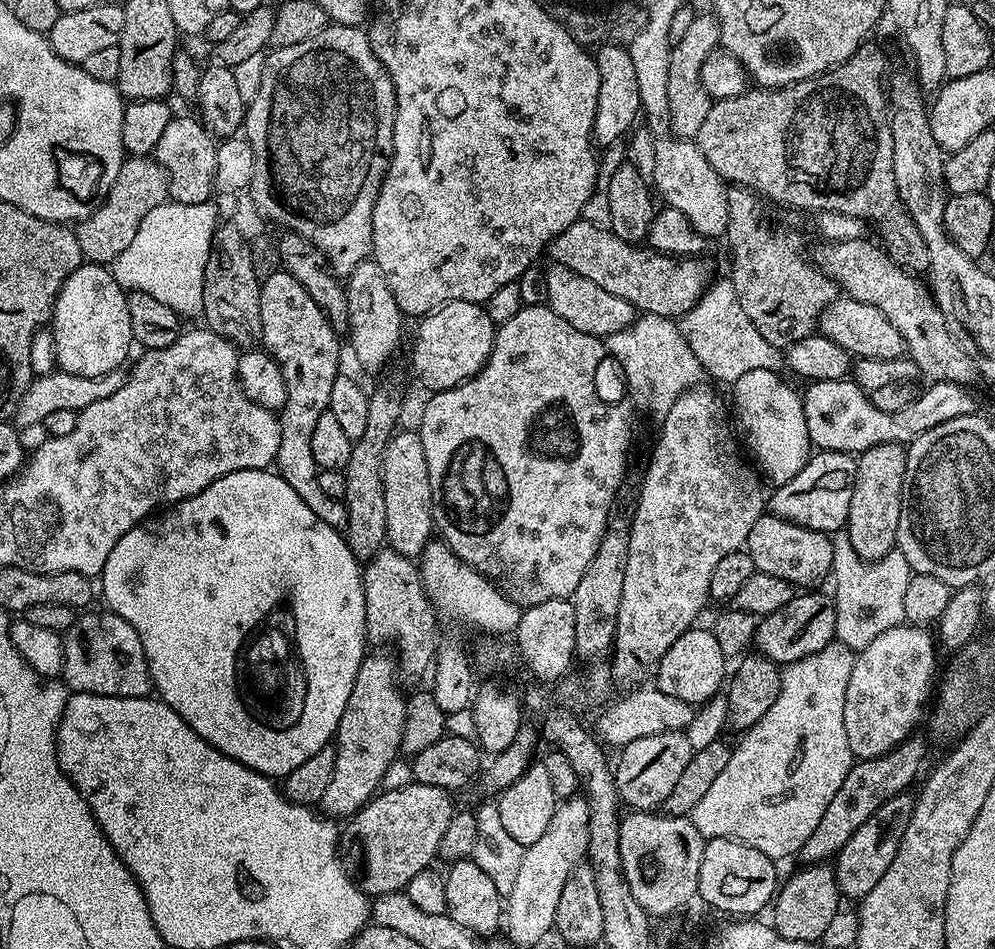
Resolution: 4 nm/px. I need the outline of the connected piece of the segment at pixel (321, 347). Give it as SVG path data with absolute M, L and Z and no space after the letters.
M277 270L267 277L263 277L260 285L260 305L262 306L262 334L260 335L263 347L269 356L276 359L276 364L280 367L280 373L284 379L286 386L286 398L284 404L278 410L278 419L280 422L280 437L278 438L278 452L274 461L275 471L278 473L279 479L286 482L286 486L290 486L290 490L294 490L294 494L298 494L298 498L302 498L302 502L306 502L306 506L310 506L310 510L314 510L314 514L318 514L318 518L322 518L322 522L326 522L326 526L342 530L348 521L348 511L343 500L331 500L326 494L322 494L322 486L318 486L318 469L314 462L314 454L310 454L310 434L314 434L314 426L318 423L318 418L323 412L328 411L328 403L330 402L330 389L334 386L337 376L341 375L340 368L340 340L341 337L332 329L332 324L326 318L326 314L318 306L318 302L314 302L314 298L310 298L310 294L306 290L306 286L302 286L302 282L298 282L298 278L294 278L289 272Z

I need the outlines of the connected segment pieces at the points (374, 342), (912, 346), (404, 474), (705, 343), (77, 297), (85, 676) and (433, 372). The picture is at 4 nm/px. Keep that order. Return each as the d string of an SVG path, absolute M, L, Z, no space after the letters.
M369 258L363 260L346 278L348 293L348 332L352 336L352 352L356 360L364 368L380 368L396 352L400 344L400 320L402 313L398 302L394 302L394 294L386 286L386 278L382 278L382 270L378 270L376 261Z
M865 238L854 241L831 241L821 243L821 248L814 255L814 263L821 268L828 277L836 283L837 289L845 297L866 302L866 306L874 306L890 318L894 330L902 334L907 355L918 364L921 377L929 381L948 380L952 384L968 386L972 379L977 379L976 363L972 361L971 354L950 334L946 326L946 318L942 318L942 310L930 295L930 289L923 279L917 278L913 273L898 266L891 255L888 256L876 244L871 244L871 239Z
M400 430L389 436L386 450L380 457L382 458L382 494L386 494L387 547L403 556L419 557L434 534L430 470L426 470L426 450L422 450L422 438L419 431L403 432Z
M731 279L719 280L709 285L707 291L700 296L699 302L678 322L680 332L694 351L694 356L698 358L701 369L714 379L728 384L735 384L738 378L752 370L764 369L777 374L783 373L786 368L783 351L767 342L755 329L738 299L738 292Z
M91 262L81 263L70 278L62 282L59 294L56 295L56 305L50 321L50 335L54 364L61 372L94 378L106 374L110 370L121 367L128 356L128 351L134 348L132 331L130 330L130 310L125 289L115 280L111 271L103 264Z
M101 610L101 612L89 611L89 616L81 615L77 618L67 632L63 633L64 642L64 666L62 680L72 692L89 692L90 694L102 694L103 696L148 696L153 691L150 670L146 662L146 650L142 650L142 638L138 638L138 630L126 622L117 612Z
M450 302L434 312L429 312L419 324L416 341L412 344L412 368L416 371L417 378L428 387L429 393L441 392L469 380L484 365L492 352L492 339L496 336L497 325L489 318L487 307L470 302Z

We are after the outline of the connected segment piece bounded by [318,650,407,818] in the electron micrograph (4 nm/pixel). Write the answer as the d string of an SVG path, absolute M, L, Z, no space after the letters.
M372 650L365 655L360 664L358 674L354 678L354 690L350 690L350 702L346 702L346 710L342 710L340 725L336 728L334 747L334 776L330 778L330 786L326 786L326 794L322 794L319 807L332 818L351 818L377 795L384 783L384 775L391 764L397 763L400 743L402 742L402 726L406 722L406 696L400 693L396 685L398 681L398 664L387 651Z

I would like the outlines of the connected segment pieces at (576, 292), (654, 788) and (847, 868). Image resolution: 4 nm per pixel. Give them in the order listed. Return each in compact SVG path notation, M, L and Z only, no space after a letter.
M552 262L544 272L548 307L558 314L558 318L566 318L574 330L582 330L582 334L606 338L610 334L618 334L626 330L636 319L637 309L632 307L629 300L618 298L618 294L610 294L610 290L602 290L590 278L582 278L582 274L574 274L566 266Z
M683 732L650 734L650 738L638 738L638 742L623 745L619 749L620 761L614 764L617 796L632 810L659 809L670 790L678 786L678 778L682 778L682 770L686 770L693 751Z
M908 794L890 798L890 802L878 806L878 810L874 810L874 814L870 814L870 818L866 818L866 822L862 822L862 826L858 826L858 830L854 830L854 834L844 843L842 850L836 853L834 867L841 897L848 899L849 896L853 902L859 902L866 894L870 894L870 890L874 890L874 886L878 886L878 878L882 878L882 874L886 874L886 866L890 866L890 862L894 862L894 854L900 845L904 828L912 816L913 803L913 797Z

